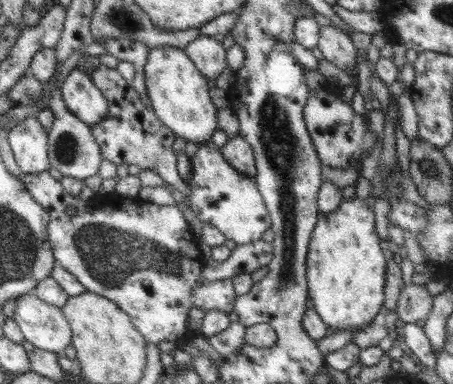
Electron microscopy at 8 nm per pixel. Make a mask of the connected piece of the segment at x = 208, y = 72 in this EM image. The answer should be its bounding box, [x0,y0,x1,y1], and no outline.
[183,35,227,80]

